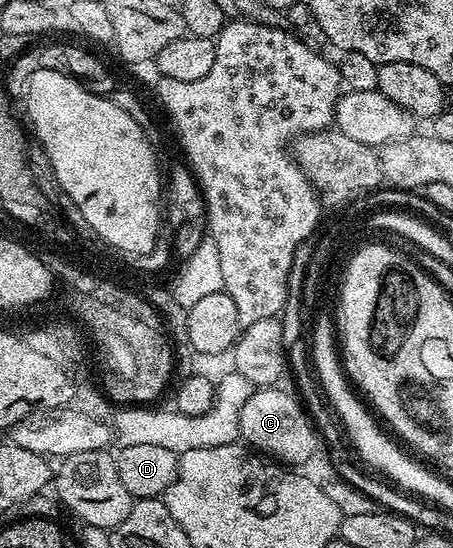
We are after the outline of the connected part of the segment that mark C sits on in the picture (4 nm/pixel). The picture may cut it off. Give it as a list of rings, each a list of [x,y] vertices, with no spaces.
[[[282,387],[255,388],[254,394],[240,411],[238,436],[251,450],[289,467],[308,479],[308,483],[316,483],[316,487],[326,485],[334,470],[328,442],[318,432],[311,414],[306,412],[301,400],[293,392],[290,393],[285,393]]]

